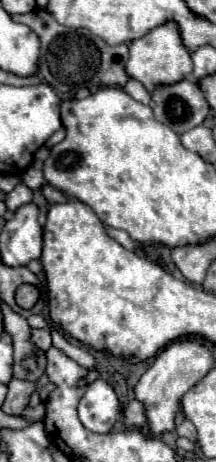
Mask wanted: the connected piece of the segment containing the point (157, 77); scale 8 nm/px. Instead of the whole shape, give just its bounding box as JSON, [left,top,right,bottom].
[126,23,192,93]

